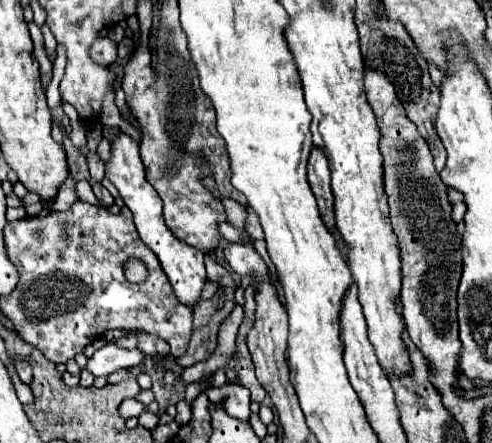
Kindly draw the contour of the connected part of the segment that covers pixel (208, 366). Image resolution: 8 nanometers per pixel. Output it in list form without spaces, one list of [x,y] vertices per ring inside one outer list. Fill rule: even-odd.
[[[236,305],[232,313],[226,317],[226,321],[220,325],[218,332],[218,345],[212,355],[205,361],[200,361],[192,367],[186,367],[180,375],[180,379],[190,385],[194,381],[200,381],[202,377],[212,374],[219,369],[226,368],[230,358],[235,354],[238,327],[242,323],[242,307]]]

